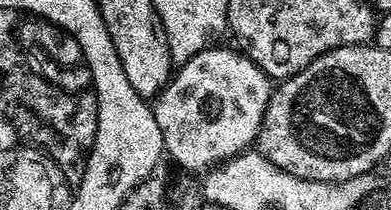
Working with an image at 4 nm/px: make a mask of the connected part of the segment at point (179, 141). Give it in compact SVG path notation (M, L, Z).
M206 46L173 72L170 82L153 100L154 116L160 125L165 154L169 158L171 155L186 173L205 173L243 154L249 148L246 146L249 143L251 146L258 138L271 90L270 76L265 75L241 50L229 51L226 47Z

